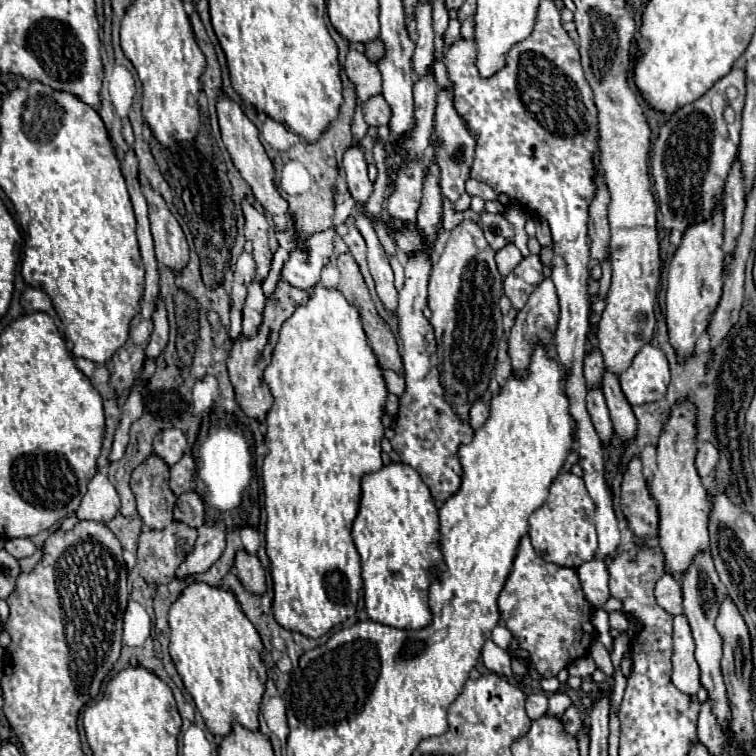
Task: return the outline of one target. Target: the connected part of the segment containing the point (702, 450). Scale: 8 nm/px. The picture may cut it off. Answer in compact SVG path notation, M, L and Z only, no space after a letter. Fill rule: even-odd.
M701 442L695 459L696 468L698 474L701 474L701 478L713 474L717 462L719 462L719 450L709 442Z

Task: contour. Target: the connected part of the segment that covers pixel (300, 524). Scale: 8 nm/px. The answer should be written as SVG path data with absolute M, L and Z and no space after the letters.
M315 286L315 294L309 298L309 302L305 306L299 306L293 312L293 316L285 320L285 324L279 332L277 346L273 350L273 360L265 368L265 382L269 384L273 398L275 398L269 414L267 414L267 434L265 434L267 456L265 456L265 464L263 464L263 482L265 482L263 490L265 490L265 512L267 512L265 538L267 538L267 556L271 560L271 578L273 578L273 592L275 592L273 594L273 612L275 612L275 620L279 620L279 624L283 624L283 628L287 628L291 632L303 632L303 636L321 638L333 626L343 624L347 618L351 618L355 614L357 600L359 600L359 594L363 588L363 580L361 580L359 552L351 538L351 524L353 524L353 520L357 516L357 508L359 508L361 478L383 466L383 462L381 462L381 438L383 438L381 416L383 416L383 408L385 408L387 388L385 388L381 370L377 368L377 358L375 358L375 354L367 342L367 336L363 332L357 308L351 306L339 290L327 290L323 286Z

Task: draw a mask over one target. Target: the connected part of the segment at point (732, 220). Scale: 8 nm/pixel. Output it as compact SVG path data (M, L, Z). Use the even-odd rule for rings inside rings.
M735 158L735 164L731 166L731 172L727 176L723 204L725 204L725 244L723 244L723 250L727 254L727 258L725 258L725 264L727 264L729 254L733 252L733 246L735 246L735 238L741 232L741 218L743 218L743 208L745 208L743 172L739 172L739 158Z

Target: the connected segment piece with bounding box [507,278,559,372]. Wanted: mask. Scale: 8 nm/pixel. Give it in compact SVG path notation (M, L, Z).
M545 278L537 286L537 290L529 296L529 302L525 304L525 308L519 310L519 314L515 318L515 326L511 328L511 334L507 340L507 346L509 346L507 350L509 350L513 372L523 372L523 368L527 368L527 360L531 360L531 352L535 350L535 344L539 344L539 340L553 340L557 320L559 320L557 292L555 292L551 278Z

